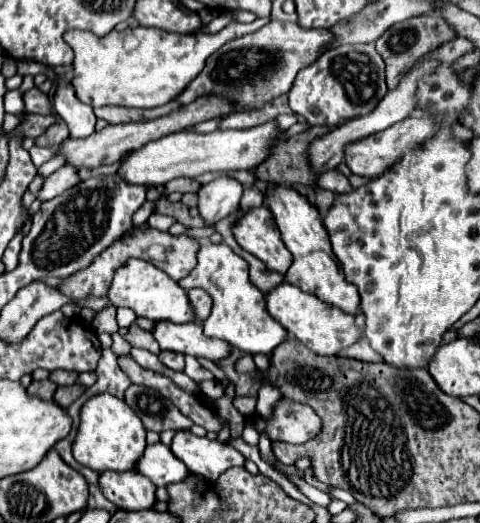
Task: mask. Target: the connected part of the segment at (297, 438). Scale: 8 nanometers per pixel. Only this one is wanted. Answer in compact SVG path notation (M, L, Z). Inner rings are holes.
M286 397L274 405L270 419L254 415L252 425L260 435L266 433L270 441L282 441L290 445L302 445L322 431L322 421L312 407Z

